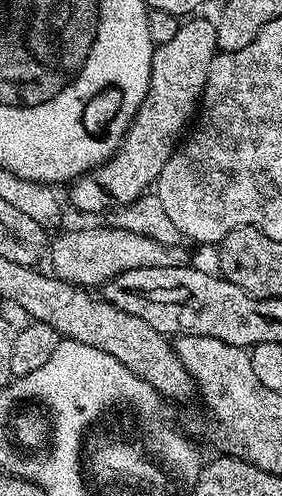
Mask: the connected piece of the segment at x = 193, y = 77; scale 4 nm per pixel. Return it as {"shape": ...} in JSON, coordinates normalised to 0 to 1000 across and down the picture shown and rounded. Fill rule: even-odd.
{"shape":[[[667,40],[635,48],[606,77],[546,95],[528,179],[415,306],[355,337],[294,353],[294,391],[330,391],[330,411],[358,411],[387,423],[401,411],[447,415],[479,409],[553,373],[578,335],[642,290],[624,266],[681,226],[681,210],[727,157],[727,139],[773,107],[759,42]]]}

